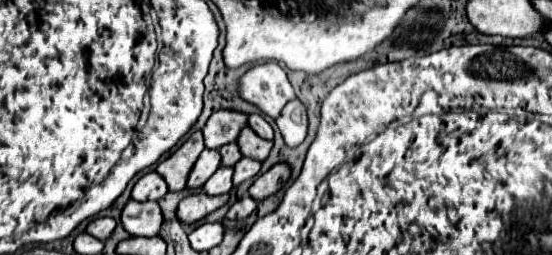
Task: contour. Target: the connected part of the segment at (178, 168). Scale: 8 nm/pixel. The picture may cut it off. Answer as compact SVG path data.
M195 131L169 159L157 165L157 173L167 181L169 191L181 191L187 187L189 171L193 169L193 163L197 163L203 149L203 133Z

